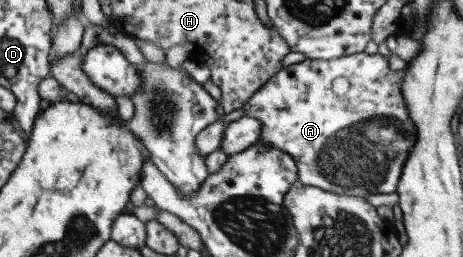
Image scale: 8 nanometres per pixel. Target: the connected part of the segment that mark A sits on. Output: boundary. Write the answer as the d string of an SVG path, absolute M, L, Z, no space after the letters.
M366 52L353 53L337 57L331 60L310 60L306 59L300 63L296 63L286 68L282 68L276 75L273 75L258 89L257 93L242 105L244 115L256 117L260 120L260 139L256 144L264 144L264 146L272 146L273 149L280 149L281 152L288 153L292 159L296 161L298 176L301 185L308 185L331 193L347 194L348 196L368 197L372 194L392 194L397 192L397 186L401 177L402 169L408 160L410 151L416 143L416 124L410 118L410 112L404 104L404 96L402 96L402 81L406 75L405 66L403 69L394 71L388 64L388 58L377 52L376 54L368 54Z

